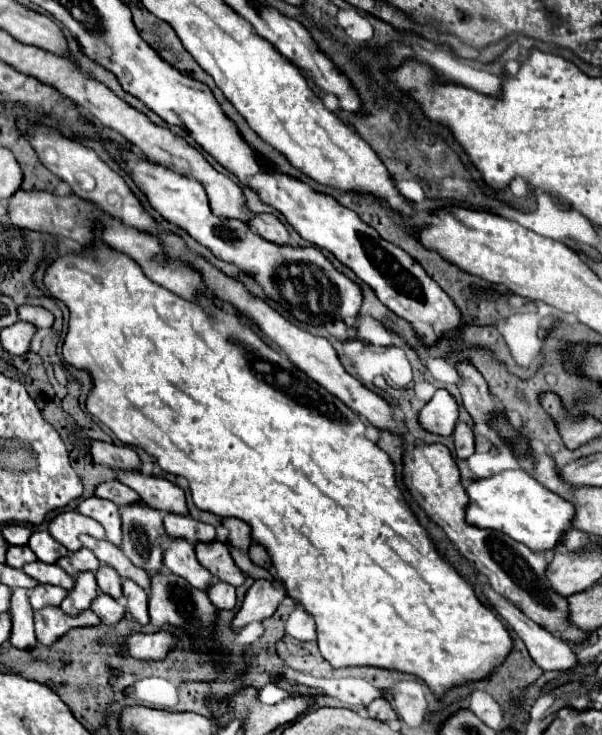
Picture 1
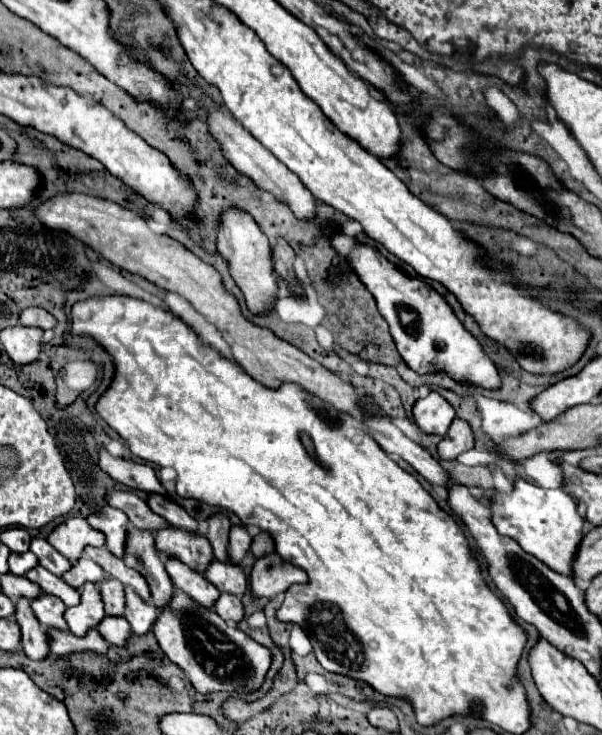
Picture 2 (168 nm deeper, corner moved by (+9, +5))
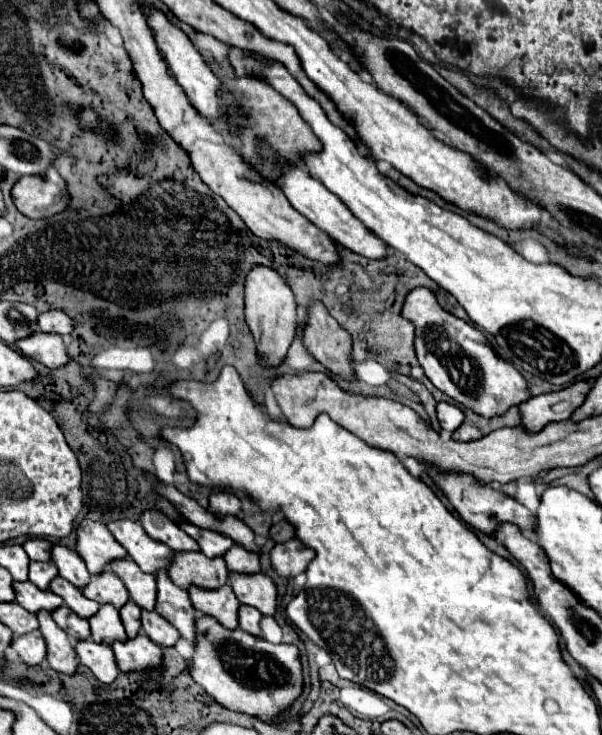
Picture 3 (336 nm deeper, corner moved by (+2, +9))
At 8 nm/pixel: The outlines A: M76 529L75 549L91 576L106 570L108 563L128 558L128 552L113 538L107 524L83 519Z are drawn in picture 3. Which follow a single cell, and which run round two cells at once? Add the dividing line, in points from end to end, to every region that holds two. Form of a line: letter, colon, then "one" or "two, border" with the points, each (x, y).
A: one

